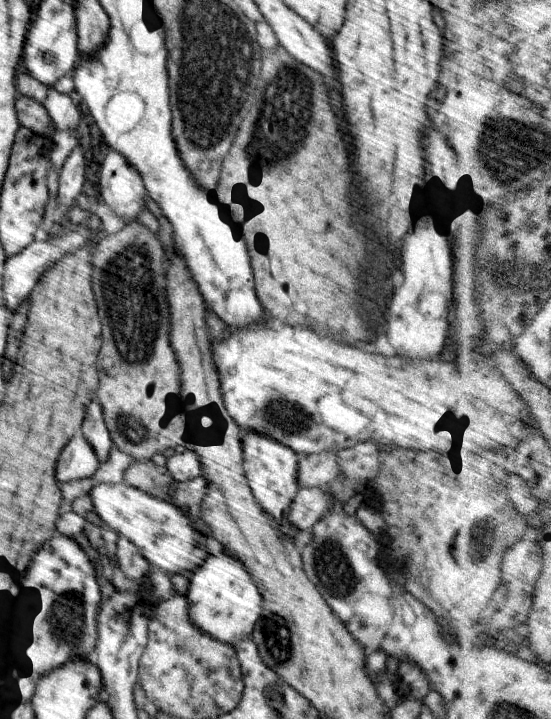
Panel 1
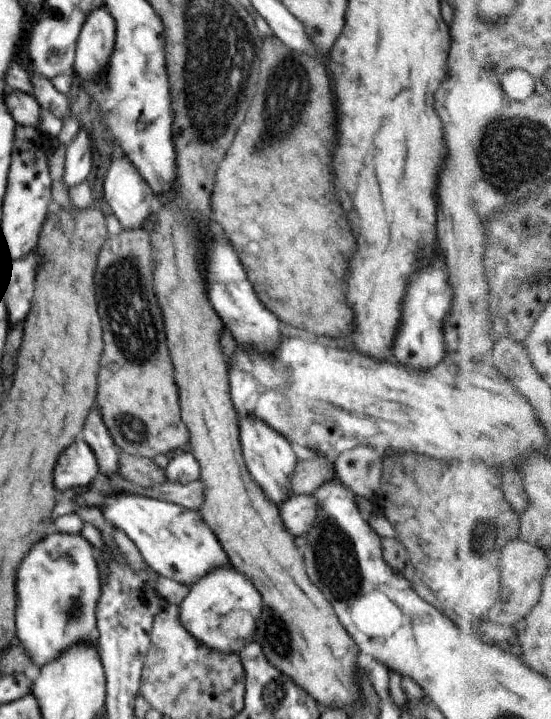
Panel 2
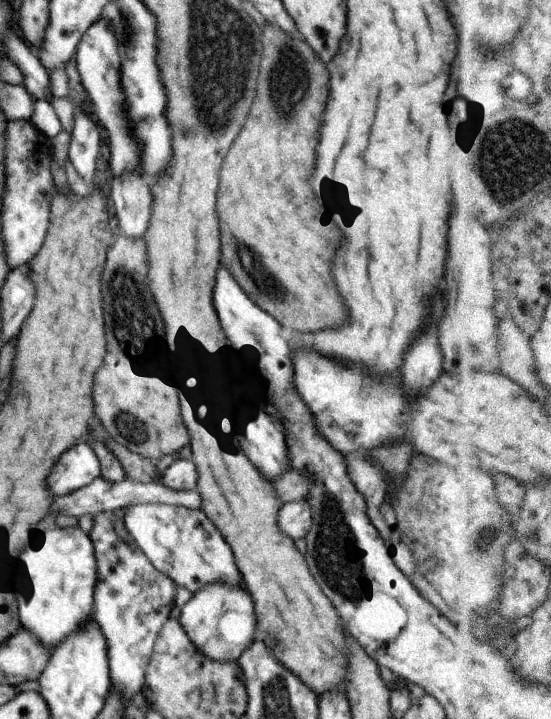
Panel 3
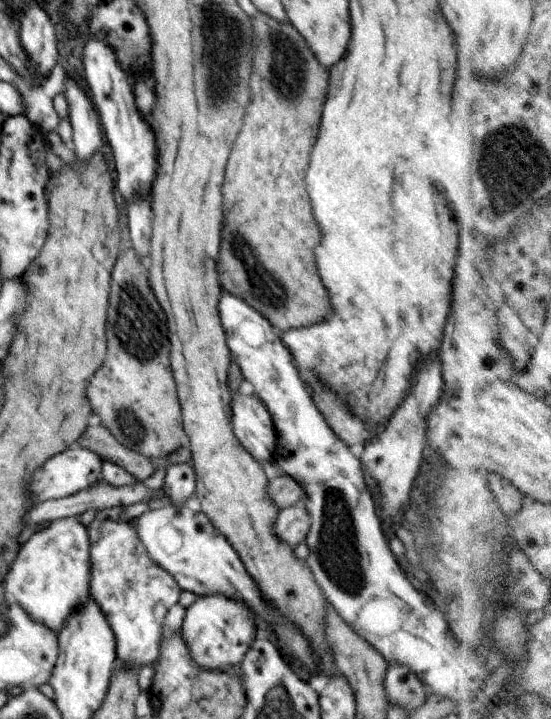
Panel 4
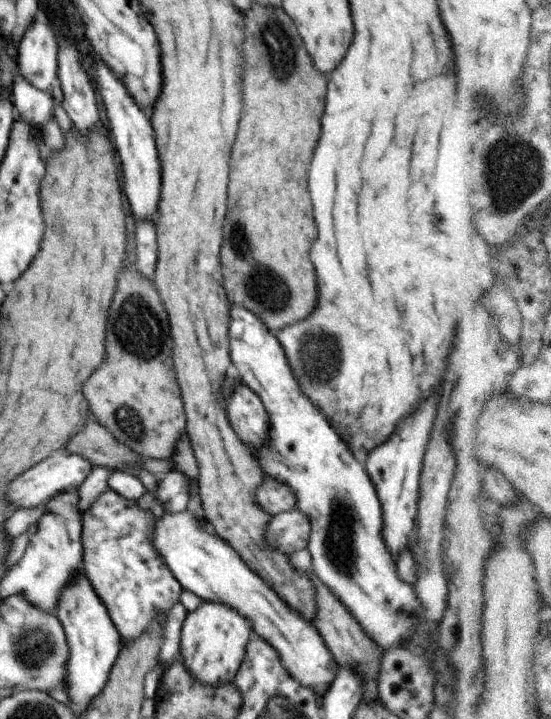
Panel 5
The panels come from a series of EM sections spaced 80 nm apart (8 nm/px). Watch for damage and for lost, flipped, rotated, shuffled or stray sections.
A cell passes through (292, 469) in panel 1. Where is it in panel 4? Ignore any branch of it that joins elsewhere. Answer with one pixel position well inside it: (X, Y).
(252, 421)

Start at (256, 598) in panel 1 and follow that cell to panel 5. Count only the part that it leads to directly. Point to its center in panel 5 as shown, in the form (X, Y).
(213, 642)

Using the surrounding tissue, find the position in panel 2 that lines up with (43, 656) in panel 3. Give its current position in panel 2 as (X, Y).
(43, 656)

